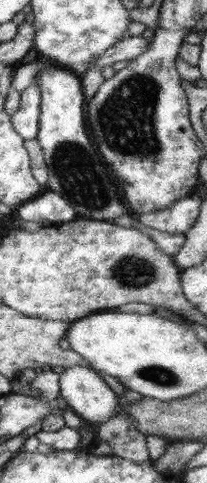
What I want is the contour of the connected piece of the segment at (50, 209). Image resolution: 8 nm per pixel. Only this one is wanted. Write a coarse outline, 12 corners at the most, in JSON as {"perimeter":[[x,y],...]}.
{"perimeter":[[51,190],[18,205],[21,221],[65,223],[76,217]]}

